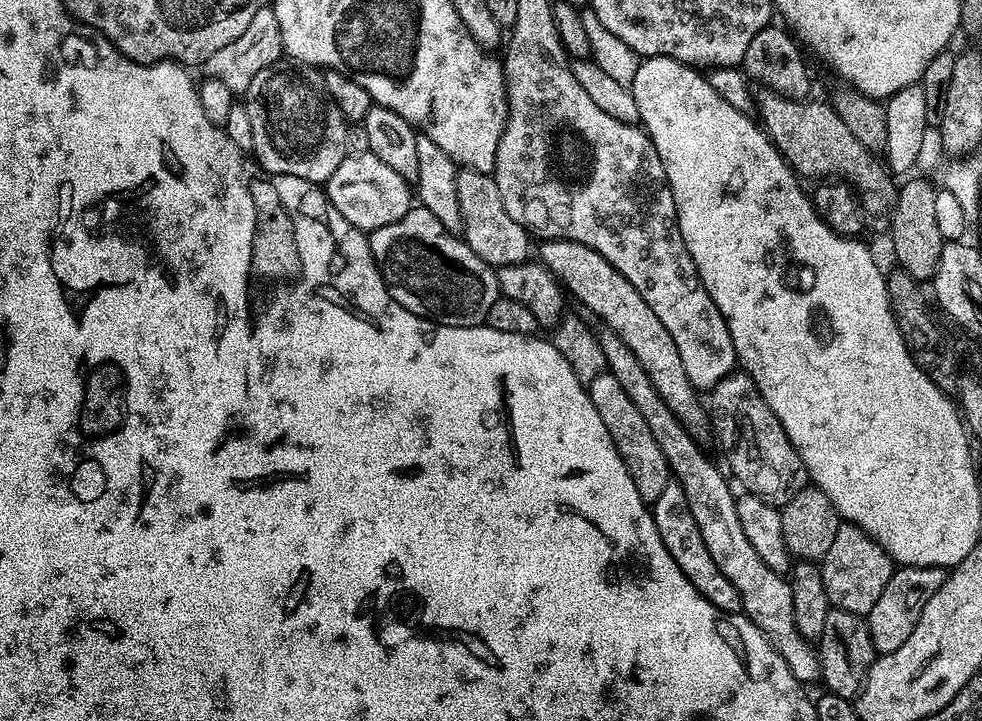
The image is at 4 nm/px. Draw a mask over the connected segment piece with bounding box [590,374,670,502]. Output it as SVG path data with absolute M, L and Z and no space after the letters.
M602 374L597 380L591 381L591 398L594 406L602 414L604 423L608 426L608 432L612 439L616 441L616 449L619 450L621 459L625 462L632 460L642 460L638 467L630 470L631 478L634 480L634 486L641 499L645 502L659 501L662 490L670 483L670 469L668 467L668 457L664 453L656 435L650 430L646 418L634 406L632 399L622 390L622 386L610 374Z

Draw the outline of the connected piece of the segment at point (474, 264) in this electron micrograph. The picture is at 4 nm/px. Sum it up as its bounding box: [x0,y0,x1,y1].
[367,207,501,328]

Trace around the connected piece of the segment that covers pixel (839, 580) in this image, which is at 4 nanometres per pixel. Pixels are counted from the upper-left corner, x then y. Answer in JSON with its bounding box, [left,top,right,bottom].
[818,526,894,618]

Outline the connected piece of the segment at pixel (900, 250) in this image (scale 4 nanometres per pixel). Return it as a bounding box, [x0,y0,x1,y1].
[892,180,946,282]

